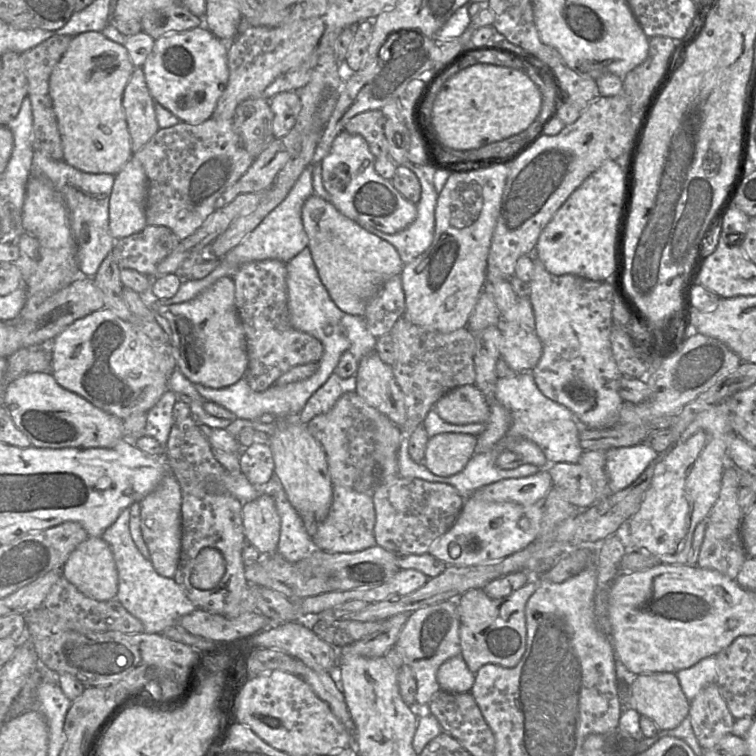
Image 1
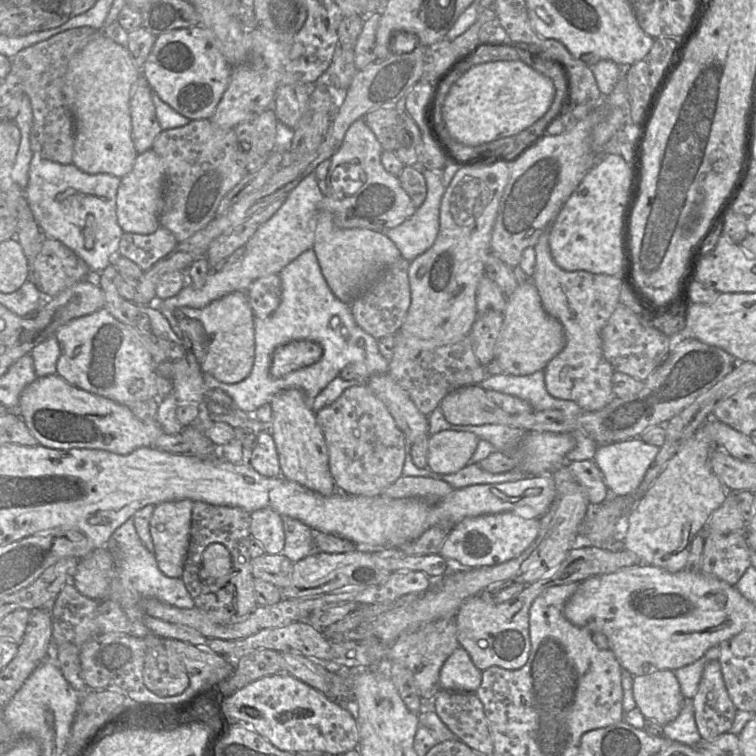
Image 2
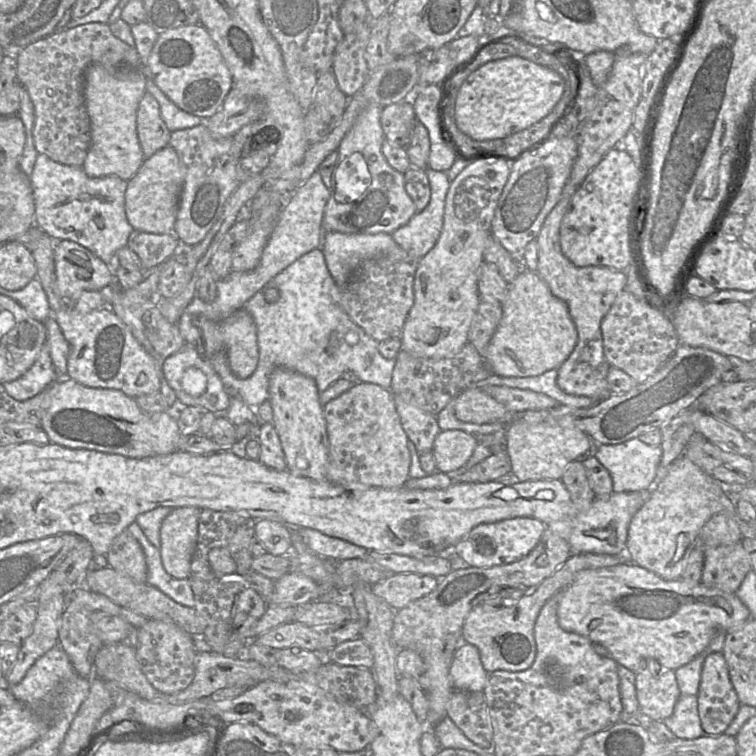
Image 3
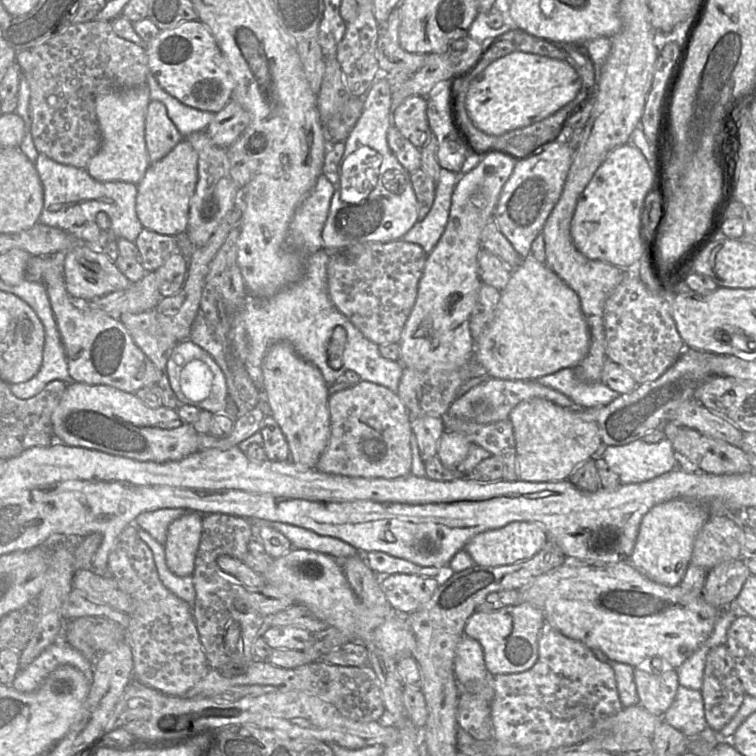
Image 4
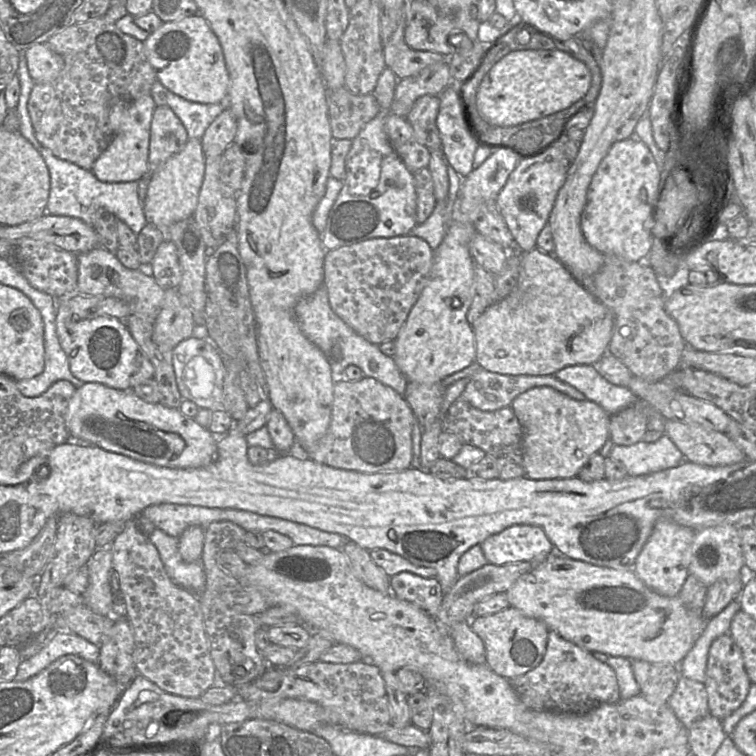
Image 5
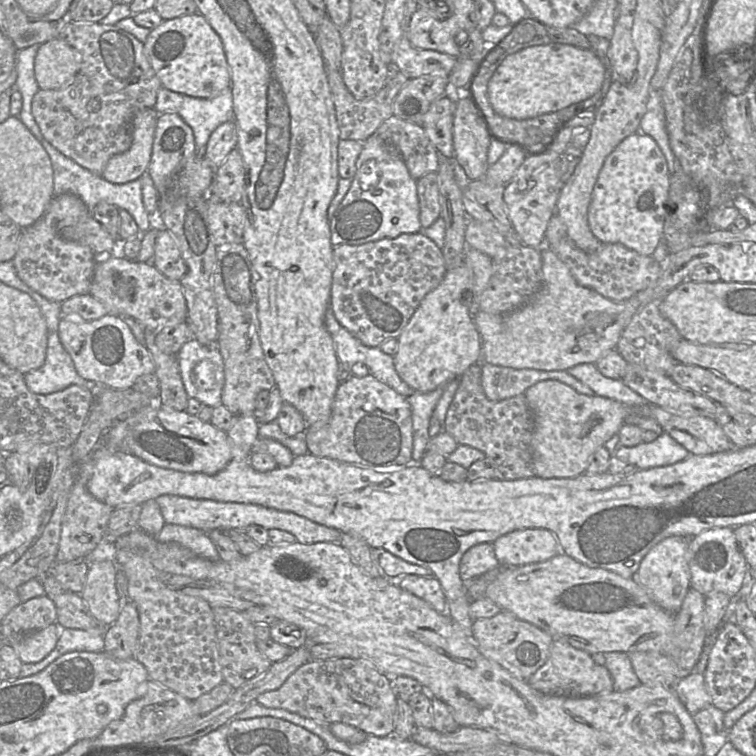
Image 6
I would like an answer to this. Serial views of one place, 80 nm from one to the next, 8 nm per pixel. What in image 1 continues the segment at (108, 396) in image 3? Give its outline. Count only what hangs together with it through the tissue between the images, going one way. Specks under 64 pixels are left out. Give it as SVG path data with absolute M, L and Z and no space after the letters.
M50 372L25 373L6 387L3 407L15 426L37 448L108 448L124 439L124 420L62 388Z

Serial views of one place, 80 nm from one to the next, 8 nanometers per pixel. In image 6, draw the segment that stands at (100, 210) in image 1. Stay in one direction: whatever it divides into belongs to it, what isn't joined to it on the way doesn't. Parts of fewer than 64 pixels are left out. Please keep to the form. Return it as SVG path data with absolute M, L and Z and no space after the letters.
M40 140L40 143L47 152L51 161L53 169L54 197L61 194L76 195L88 207L88 209L91 211L91 214L93 208L99 202L107 202L109 204L115 205L118 209L126 210L135 220L141 233L144 233L151 228L149 223L149 215L143 205L140 180L137 179L124 184L110 183L103 179L102 176L90 172L89 170L78 165L73 160L64 156L46 140Z

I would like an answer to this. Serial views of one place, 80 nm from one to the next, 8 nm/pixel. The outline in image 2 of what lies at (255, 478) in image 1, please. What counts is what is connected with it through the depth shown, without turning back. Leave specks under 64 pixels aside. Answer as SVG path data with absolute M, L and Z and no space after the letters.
M270 430L257 434L257 442L247 462L262 476L268 478L280 476L279 457Z

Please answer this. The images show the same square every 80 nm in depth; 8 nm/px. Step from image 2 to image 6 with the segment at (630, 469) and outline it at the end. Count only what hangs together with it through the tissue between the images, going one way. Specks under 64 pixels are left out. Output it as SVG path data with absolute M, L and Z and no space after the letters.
M663 433L651 443L621 446L614 454L618 459L634 465L638 470L664 467L685 460L690 453L669 434Z

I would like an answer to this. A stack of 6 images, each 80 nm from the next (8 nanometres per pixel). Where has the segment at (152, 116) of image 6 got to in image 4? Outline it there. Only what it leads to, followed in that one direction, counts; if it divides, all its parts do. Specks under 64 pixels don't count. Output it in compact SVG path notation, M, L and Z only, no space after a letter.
M147 83L96 95L95 111L102 134L102 145L86 167L92 178L98 181L140 182L149 166L145 143L145 118L150 101Z

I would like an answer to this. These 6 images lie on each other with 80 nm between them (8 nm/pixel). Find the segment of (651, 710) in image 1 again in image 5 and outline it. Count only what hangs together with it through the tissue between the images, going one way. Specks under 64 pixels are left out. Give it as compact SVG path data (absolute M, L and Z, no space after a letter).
M643 660L631 661L640 694L653 705L668 704L681 677L678 665Z

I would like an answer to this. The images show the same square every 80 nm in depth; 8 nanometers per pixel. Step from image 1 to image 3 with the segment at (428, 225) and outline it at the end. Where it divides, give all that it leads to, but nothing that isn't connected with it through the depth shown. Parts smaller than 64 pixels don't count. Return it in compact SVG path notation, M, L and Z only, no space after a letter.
M429 168L425 172L431 188L428 206L391 234L400 248L418 259L423 258L436 245L441 235L446 197L452 182L446 172Z

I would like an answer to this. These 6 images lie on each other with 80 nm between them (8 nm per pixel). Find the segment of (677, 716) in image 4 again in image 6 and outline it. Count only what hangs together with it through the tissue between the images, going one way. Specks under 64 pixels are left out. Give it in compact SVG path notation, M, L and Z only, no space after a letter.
M694 671L690 675L679 679L674 691L692 715L711 704L711 697L707 691L704 676L701 673Z

